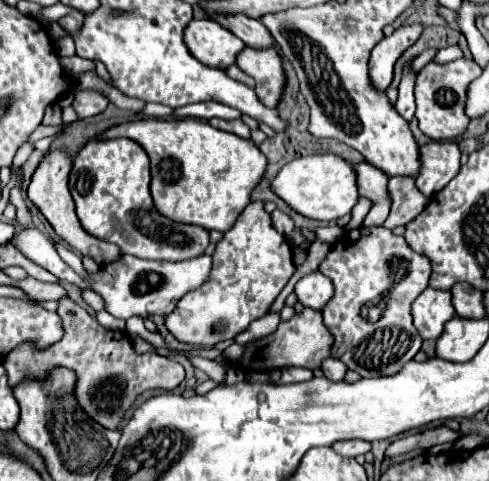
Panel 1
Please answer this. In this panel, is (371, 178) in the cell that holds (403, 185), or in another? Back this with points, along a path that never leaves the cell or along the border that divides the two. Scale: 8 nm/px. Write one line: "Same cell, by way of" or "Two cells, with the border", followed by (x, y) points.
Two cells, with the border (383, 226), (387, 218), (389, 217), (389, 213), (391, 211), (392, 206), (392, 197), (390, 196), (390, 191), (388, 190), (389, 177)

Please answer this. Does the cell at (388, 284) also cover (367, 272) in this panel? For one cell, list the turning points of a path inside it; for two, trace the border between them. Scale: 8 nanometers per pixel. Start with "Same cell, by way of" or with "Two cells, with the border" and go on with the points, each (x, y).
Same cell, by way of (377, 283)

